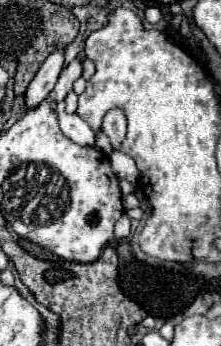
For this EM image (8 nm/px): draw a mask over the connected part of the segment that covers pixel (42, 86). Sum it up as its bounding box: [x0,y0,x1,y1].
[24,49,66,109]

